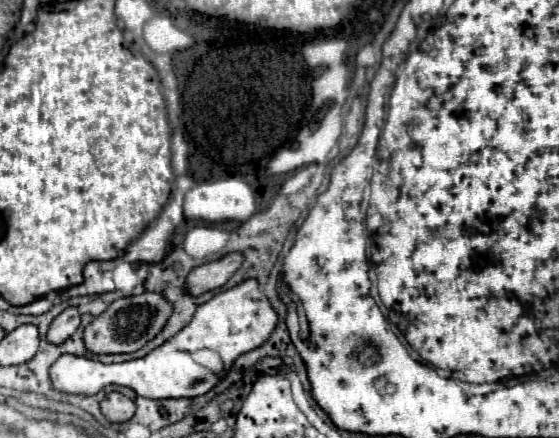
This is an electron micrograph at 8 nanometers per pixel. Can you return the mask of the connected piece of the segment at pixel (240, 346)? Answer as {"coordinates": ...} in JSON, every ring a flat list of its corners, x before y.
{"coordinates":[[250,278,204,302,196,310,188,326,184,326,174,338,166,340,160,348,152,350,144,358,120,364,102,364,100,360,88,356,62,354,50,368,50,380,56,390,68,394,90,396,100,392,108,384,118,384,132,388,138,396,144,398,194,398,212,390,220,380,218,374,212,374,208,368,194,362,192,354,196,350,202,348,216,350,228,370,240,354,264,344,272,334,272,330,276,328,276,322,278,322,276,310,270,306,270,300,260,290,258,280]]}

